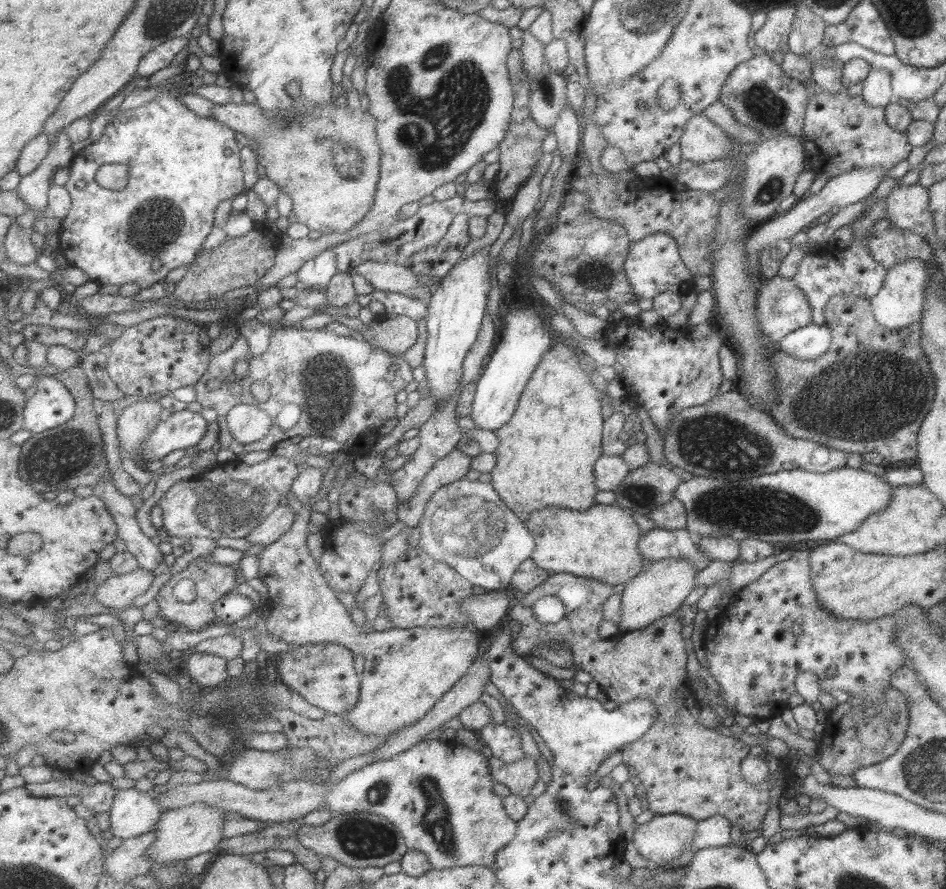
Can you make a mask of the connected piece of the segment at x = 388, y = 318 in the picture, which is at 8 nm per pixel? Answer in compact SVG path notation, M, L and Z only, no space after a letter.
M395 313L379 314L368 324L368 329L359 332L362 339L394 355L407 352L419 338L419 324L410 316Z

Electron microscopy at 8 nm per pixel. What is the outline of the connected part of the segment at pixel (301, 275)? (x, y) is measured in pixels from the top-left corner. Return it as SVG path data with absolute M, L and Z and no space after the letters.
M332 250L317 255L313 260L306 262L297 272L298 280L308 287L320 286L325 288L331 278L339 272L338 256Z

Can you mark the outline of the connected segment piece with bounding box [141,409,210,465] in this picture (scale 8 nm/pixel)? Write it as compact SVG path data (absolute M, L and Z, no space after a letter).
M187 409L166 414L147 439L142 450L141 464L161 460L173 450L185 450L199 444L205 432L209 430L209 423L201 416L201 413Z

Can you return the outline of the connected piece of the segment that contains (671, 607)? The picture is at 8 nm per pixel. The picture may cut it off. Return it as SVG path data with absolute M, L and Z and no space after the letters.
M665 558L652 561L643 572L635 575L626 584L620 595L621 621L617 625L618 634L631 634L649 626L655 620L675 614L685 596L695 587L698 568L683 558Z

